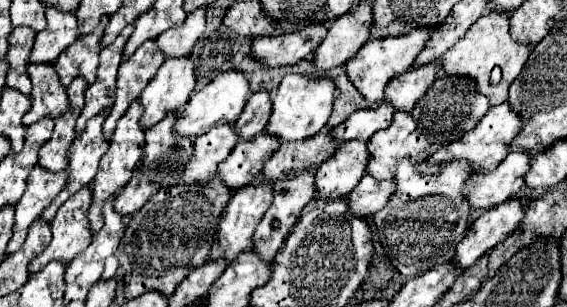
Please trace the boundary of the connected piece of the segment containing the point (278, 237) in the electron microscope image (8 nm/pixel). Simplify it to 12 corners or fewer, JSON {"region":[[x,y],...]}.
{"region":[[314,172],[272,186],[252,250],[270,264],[316,198]]}

